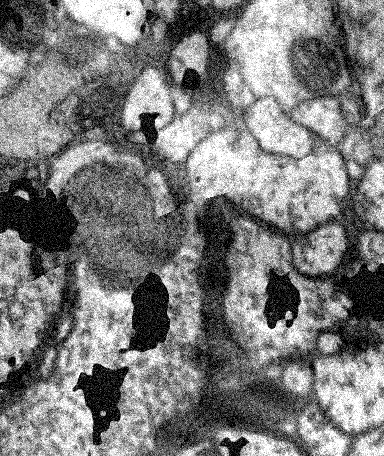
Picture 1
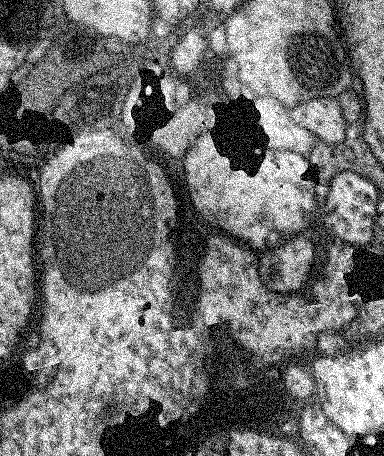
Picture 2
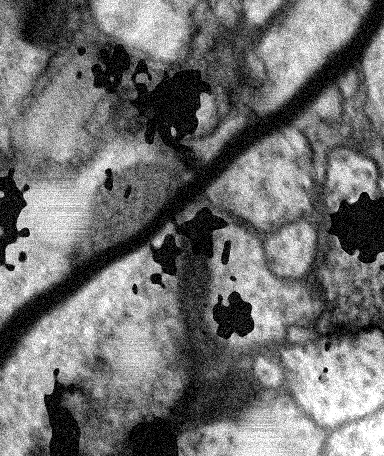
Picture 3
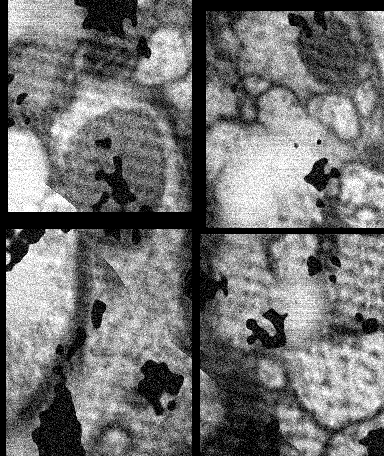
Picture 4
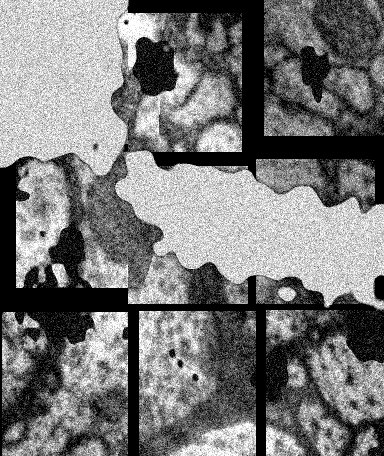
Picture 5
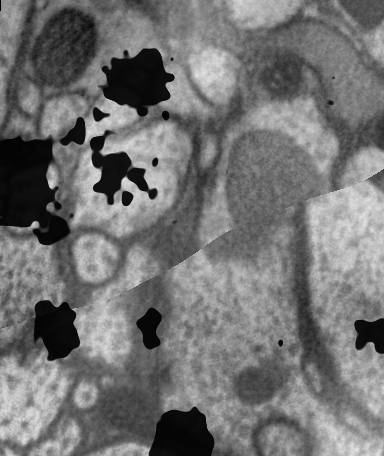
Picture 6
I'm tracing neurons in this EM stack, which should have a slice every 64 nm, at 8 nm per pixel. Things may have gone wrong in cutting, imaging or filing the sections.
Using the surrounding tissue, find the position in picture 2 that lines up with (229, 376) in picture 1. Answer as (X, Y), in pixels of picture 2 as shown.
(230, 378)

